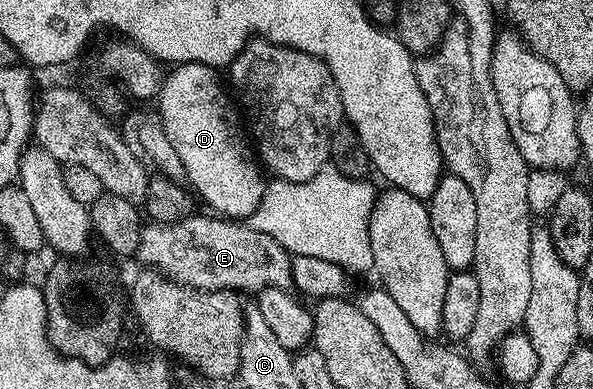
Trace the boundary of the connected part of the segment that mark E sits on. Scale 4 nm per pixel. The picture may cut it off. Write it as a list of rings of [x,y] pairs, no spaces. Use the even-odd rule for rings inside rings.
[[[193,213],[184,219],[173,219],[171,222],[152,221],[141,226],[140,244],[136,250],[138,259],[144,262],[141,264],[145,268],[159,271],[161,275],[172,279],[175,283],[180,283],[184,287],[193,287],[199,291],[259,293],[267,287],[287,288],[292,283],[292,260],[287,249],[278,245],[274,237],[266,233],[258,233],[245,222],[208,215]]]

